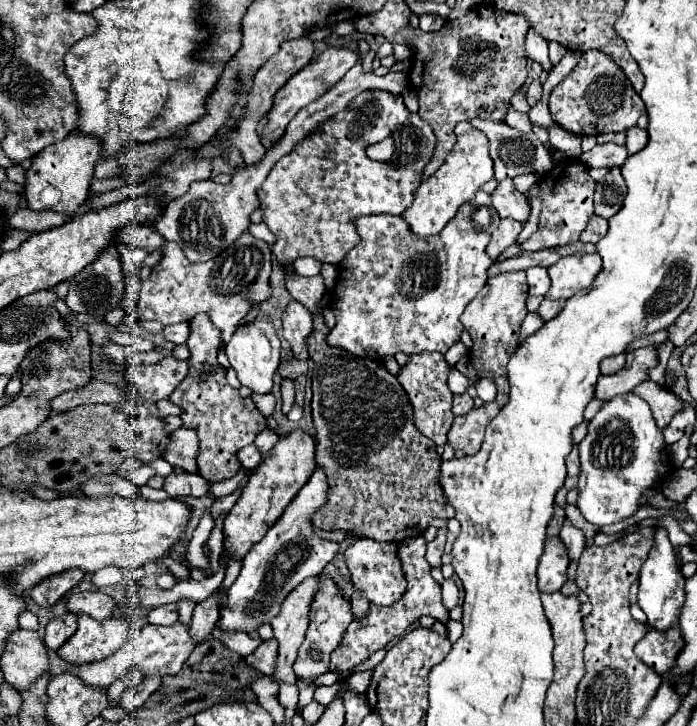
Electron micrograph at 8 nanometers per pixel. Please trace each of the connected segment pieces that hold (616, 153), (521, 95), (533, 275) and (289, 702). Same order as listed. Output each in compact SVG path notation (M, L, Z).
M604 143L582 153L580 161L584 161L584 165L588 167L620 167L626 161L626 157L628 151L624 149L624 145Z
M518 89L518 91L514 93L510 105L512 105L516 111L522 111L522 113L528 113L528 109L530 109L530 105L526 103L526 93L524 93L522 89Z
M532 267L526 271L528 275L528 295L544 295L548 289L548 271L540 267Z
M280 683L280 697L278 697L278 701L280 701L284 707L296 709L296 707L298 707L298 687L296 687L296 685Z

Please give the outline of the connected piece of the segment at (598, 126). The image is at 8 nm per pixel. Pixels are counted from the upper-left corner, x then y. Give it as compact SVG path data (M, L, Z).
M586 51L580 63L554 87L548 101L554 123L576 133L576 135L600 135L600 133L620 133L636 127L638 117L646 111L644 101L634 91L624 71L604 53Z

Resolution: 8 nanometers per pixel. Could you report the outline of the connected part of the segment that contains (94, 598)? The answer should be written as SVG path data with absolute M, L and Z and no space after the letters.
M82 591L82 593L74 593L68 599L66 607L72 613L84 613L96 621L102 621L112 613L112 609L116 607L116 601L102 591Z

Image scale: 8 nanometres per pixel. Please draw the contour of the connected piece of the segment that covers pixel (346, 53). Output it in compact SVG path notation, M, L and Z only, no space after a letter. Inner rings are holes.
M326 47L326 49L318 55L318 59L316 59L314 63L306 65L300 73L296 73L294 77L290 77L290 79L282 85L282 89L276 93L276 97L274 97L274 105L272 105L272 109L270 109L270 113L268 113L270 121L268 121L268 125L264 127L264 133L262 133L262 145L264 145L264 147L270 147L278 137L282 137L286 125L294 119L294 115L296 115L302 107L306 107L308 103L312 103L312 101L316 101L318 97L322 97L330 87L334 87L356 63L358 63L358 55L356 55L354 51L350 51L350 49L340 49L340 47Z

